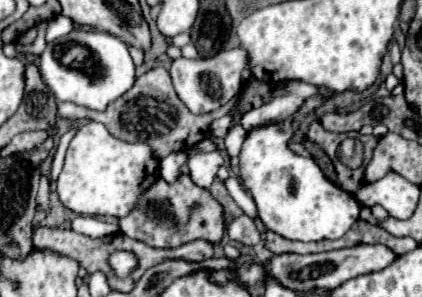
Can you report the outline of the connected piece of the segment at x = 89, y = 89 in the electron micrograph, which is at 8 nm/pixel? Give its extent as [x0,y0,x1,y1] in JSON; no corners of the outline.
[40,32,136,110]

